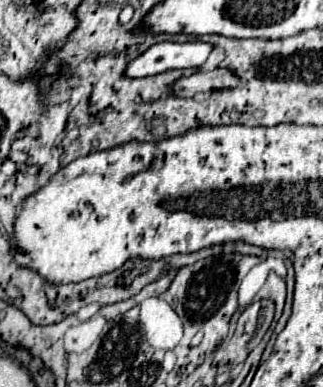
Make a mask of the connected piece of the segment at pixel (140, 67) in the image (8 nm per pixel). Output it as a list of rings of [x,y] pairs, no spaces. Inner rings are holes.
[[[202,41],[194,43],[156,43],[140,53],[136,59],[128,63],[124,69],[126,77],[148,77],[158,75],[172,69],[186,69],[186,67],[202,67],[214,47]]]

